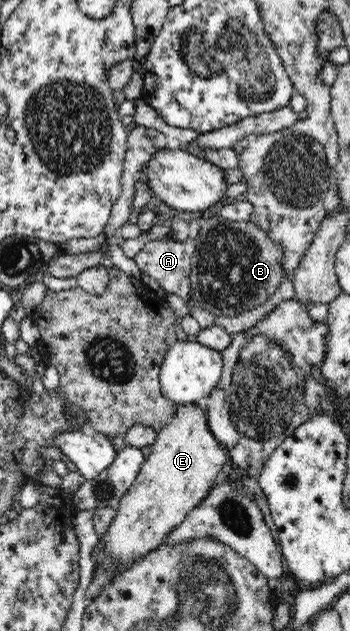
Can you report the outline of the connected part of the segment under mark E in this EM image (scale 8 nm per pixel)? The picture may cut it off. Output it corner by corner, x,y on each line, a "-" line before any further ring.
195,404
182,405
177,415
168,421
164,429
158,433
152,444
151,454
146,457
140,472
123,495
117,507
116,517
113,517
107,531
99,537
99,552
101,559
95,560
95,572
111,572
113,578
126,572
135,562
148,553
166,543
169,534
187,519
187,515
198,507
205,495
223,473
230,467
228,453
210,433
206,413
199,413

